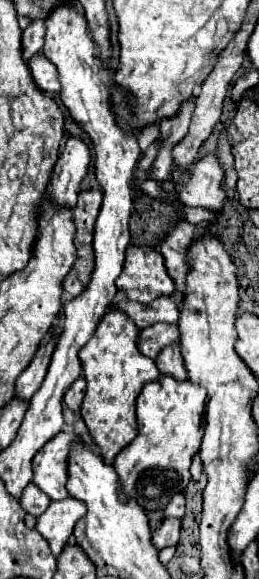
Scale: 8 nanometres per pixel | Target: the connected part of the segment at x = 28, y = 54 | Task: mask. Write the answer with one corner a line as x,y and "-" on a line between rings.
31,21
29,27
21,35
21,47
23,47
23,59
31,59
45,43
45,25
43,21

